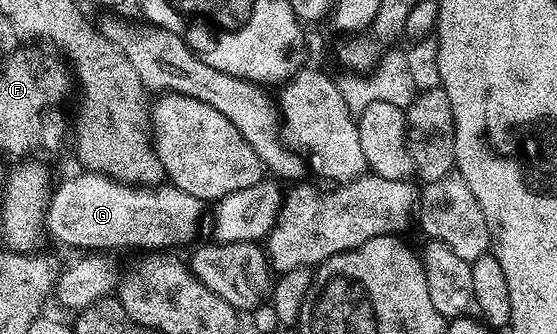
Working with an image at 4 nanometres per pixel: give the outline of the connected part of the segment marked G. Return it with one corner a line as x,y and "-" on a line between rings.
100,173
80,174
52,188
43,218
44,230
69,247
85,247
81,249
93,253
114,253
120,247
167,247
175,239
187,236
201,215
202,200
191,197
191,193
183,193
178,187
130,185

